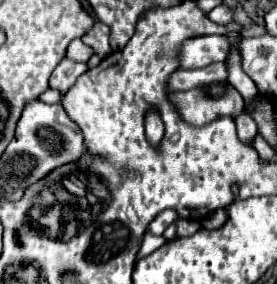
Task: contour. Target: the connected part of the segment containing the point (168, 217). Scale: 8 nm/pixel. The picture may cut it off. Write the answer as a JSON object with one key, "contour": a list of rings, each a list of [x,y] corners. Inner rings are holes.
{"contour":[[[167,209],[167,211],[161,211],[149,225],[149,233],[153,235],[163,235],[163,231],[177,219],[177,213],[173,209]]]}

